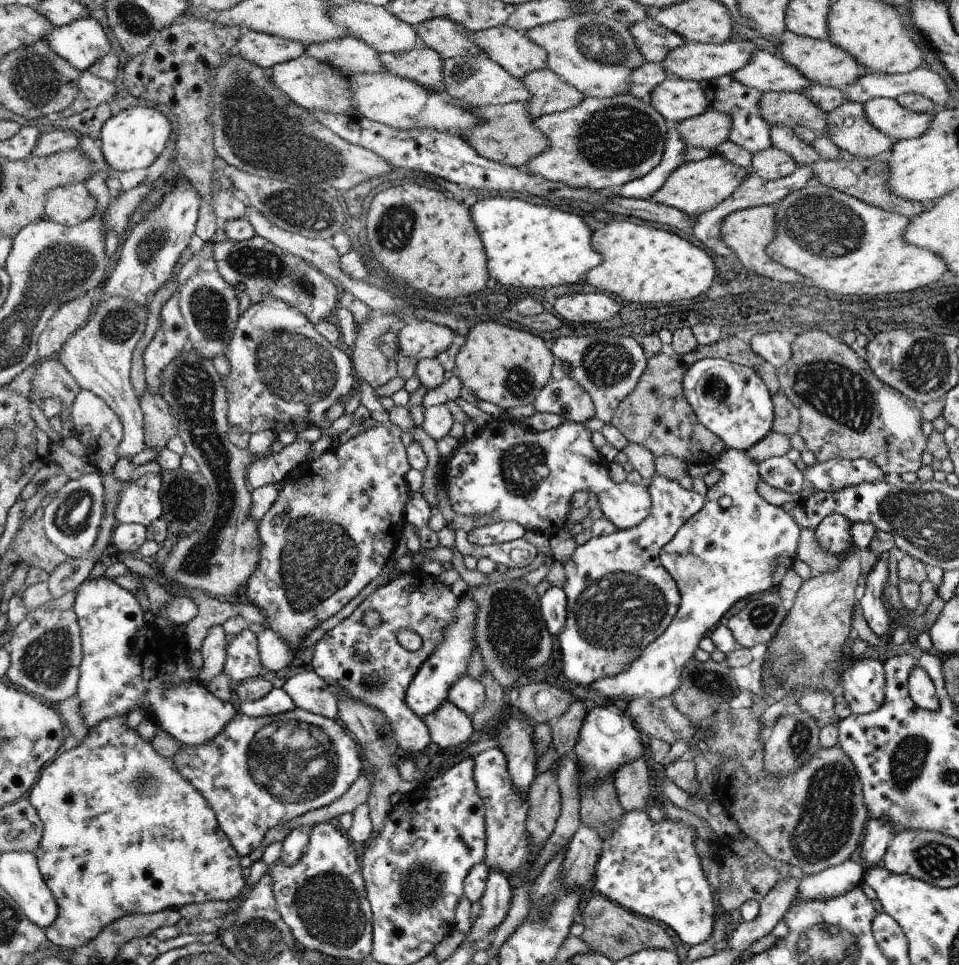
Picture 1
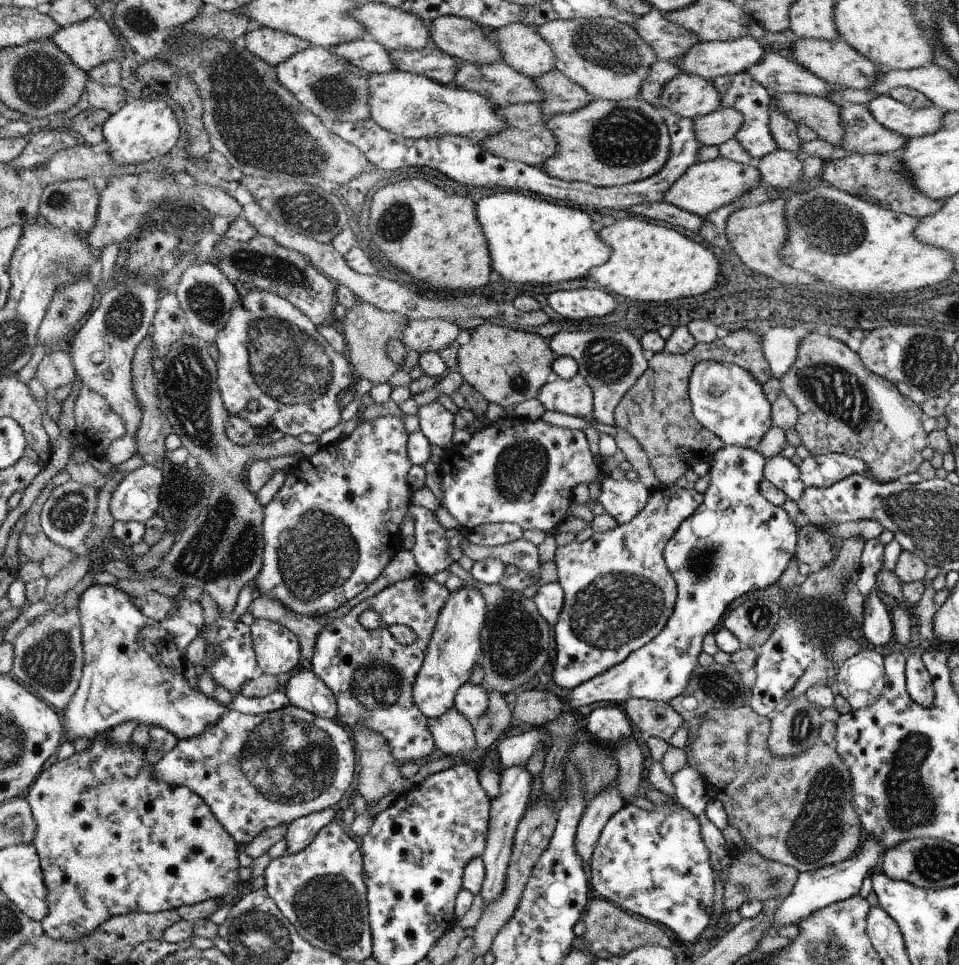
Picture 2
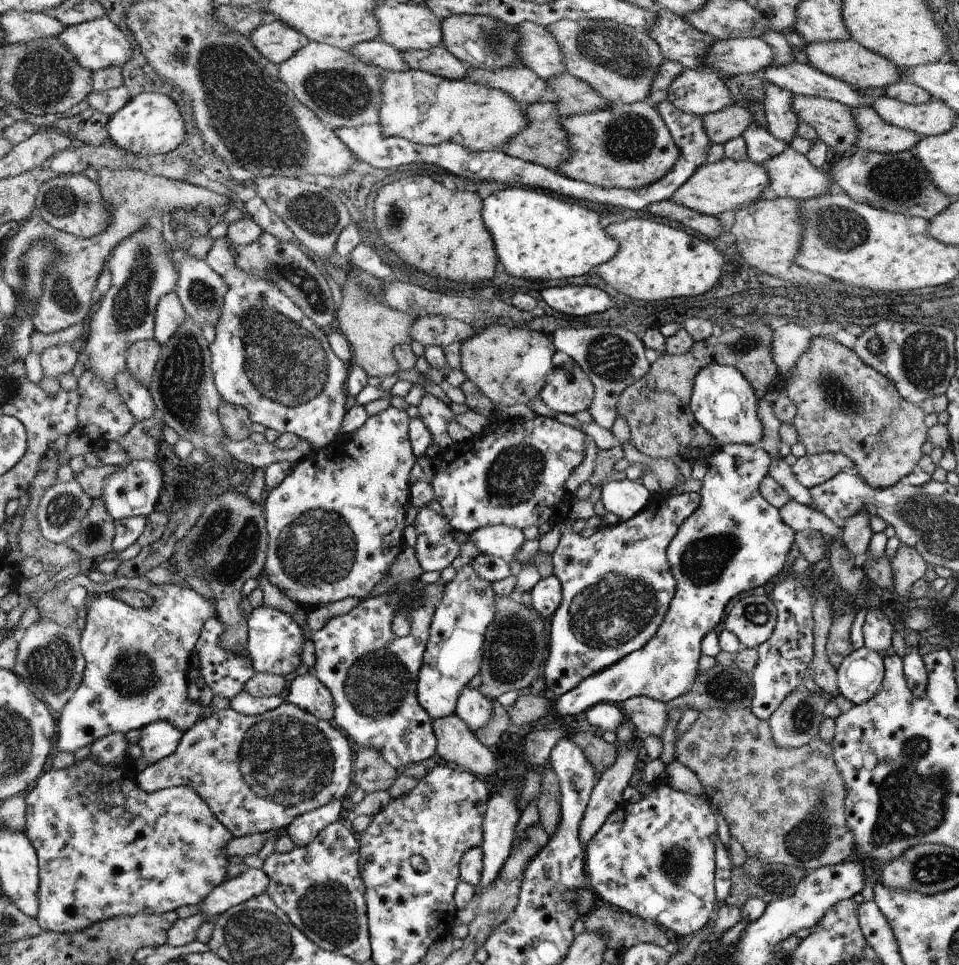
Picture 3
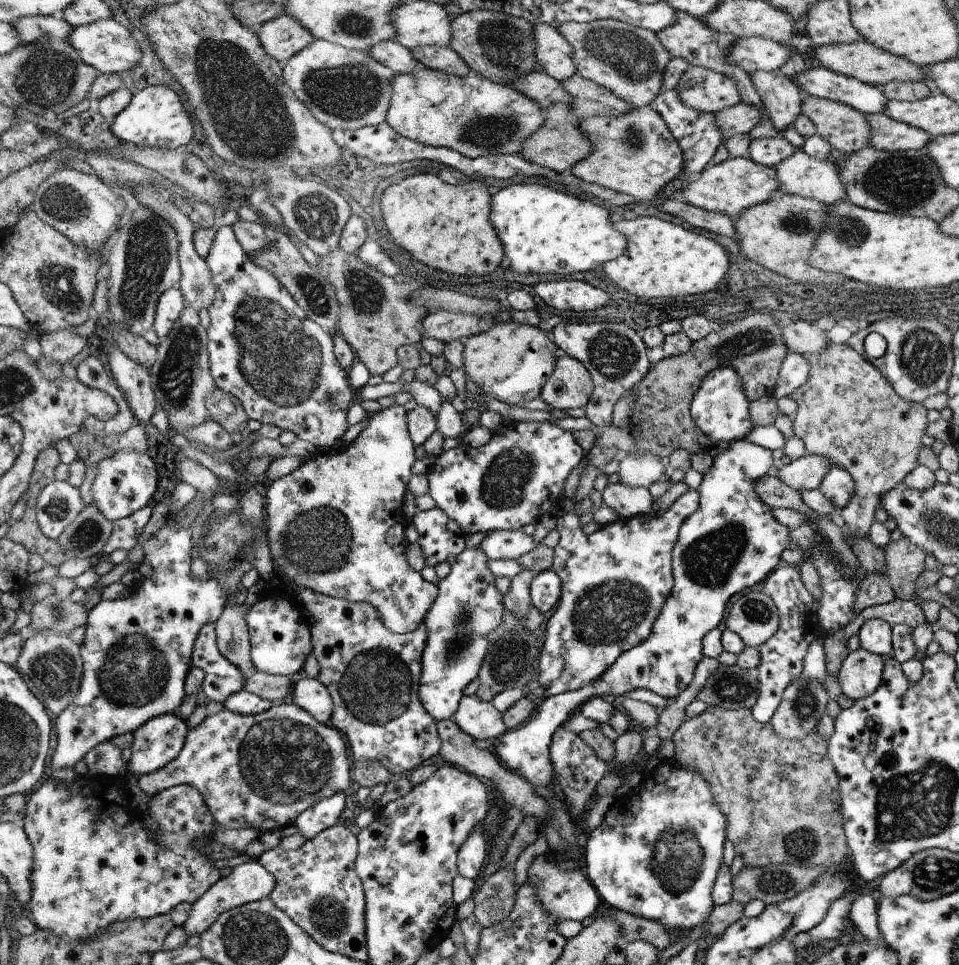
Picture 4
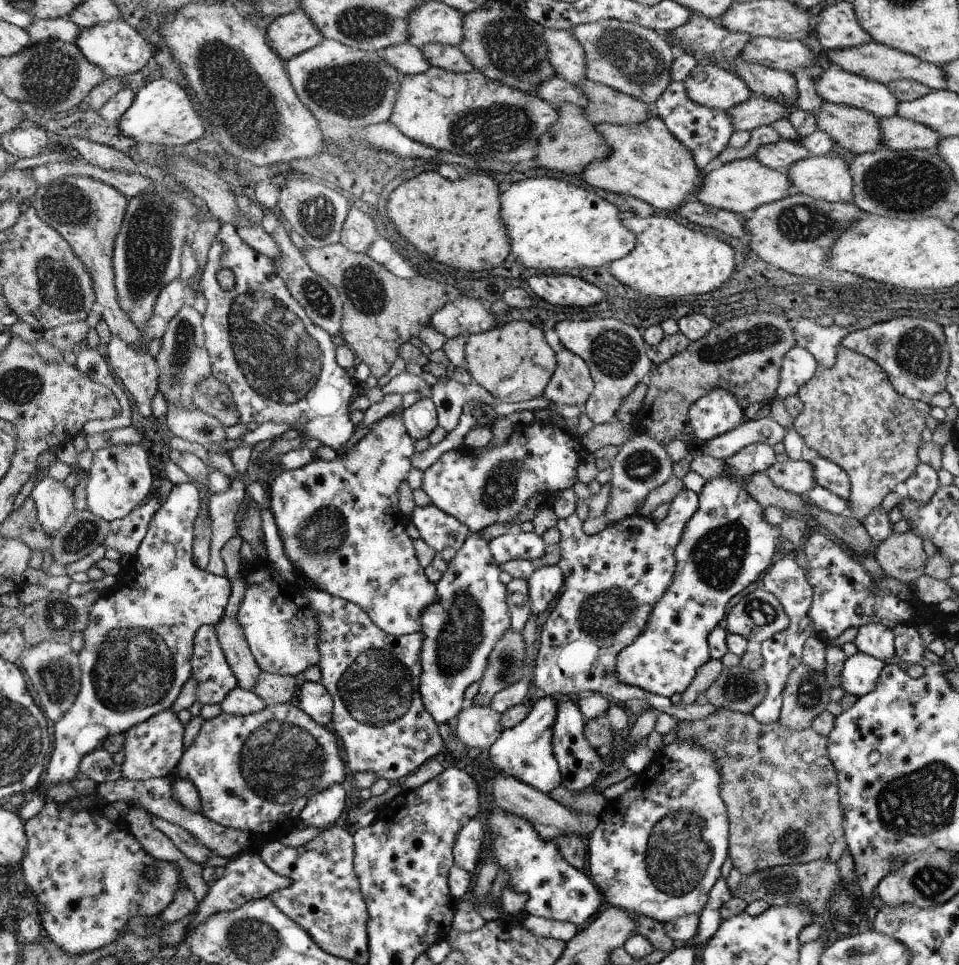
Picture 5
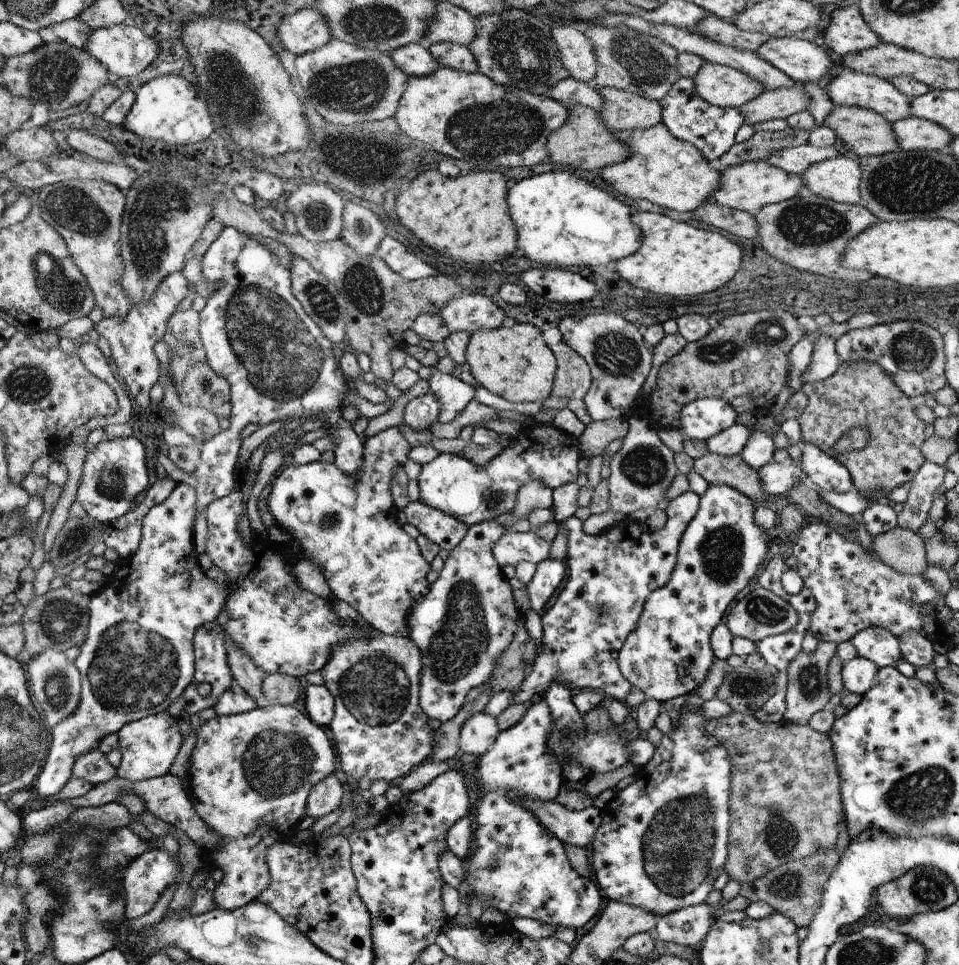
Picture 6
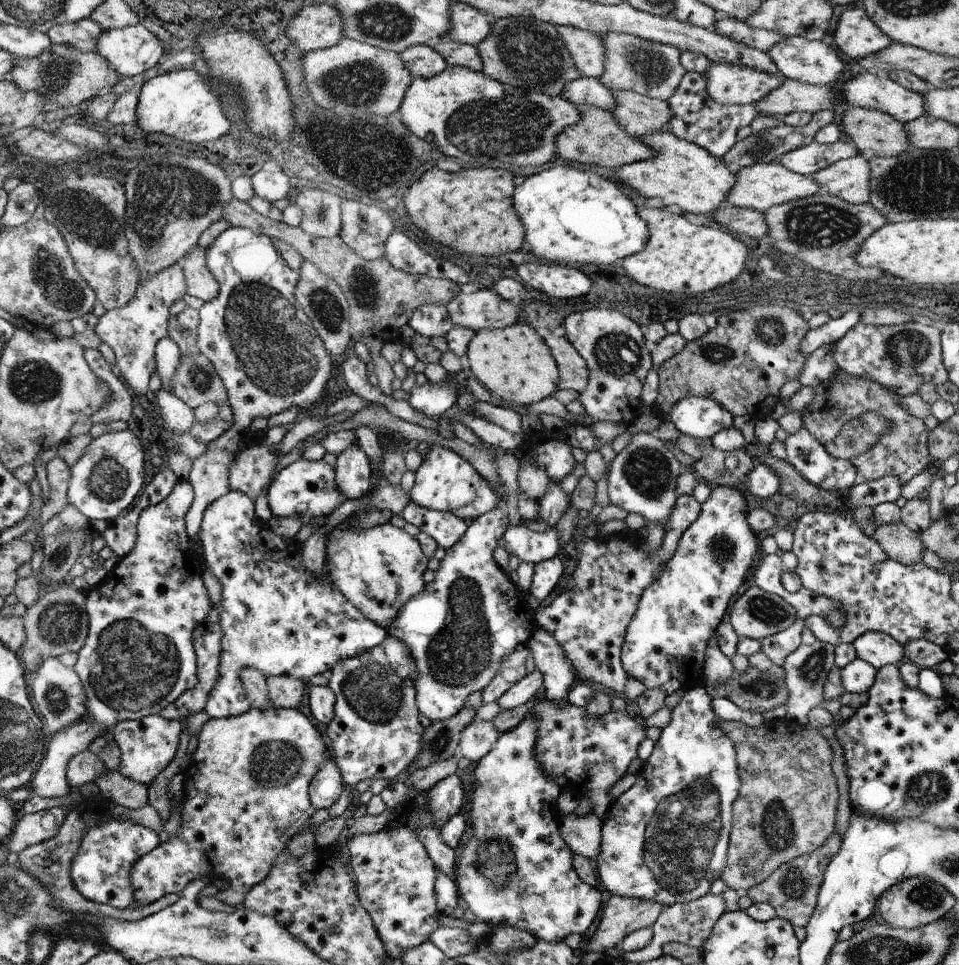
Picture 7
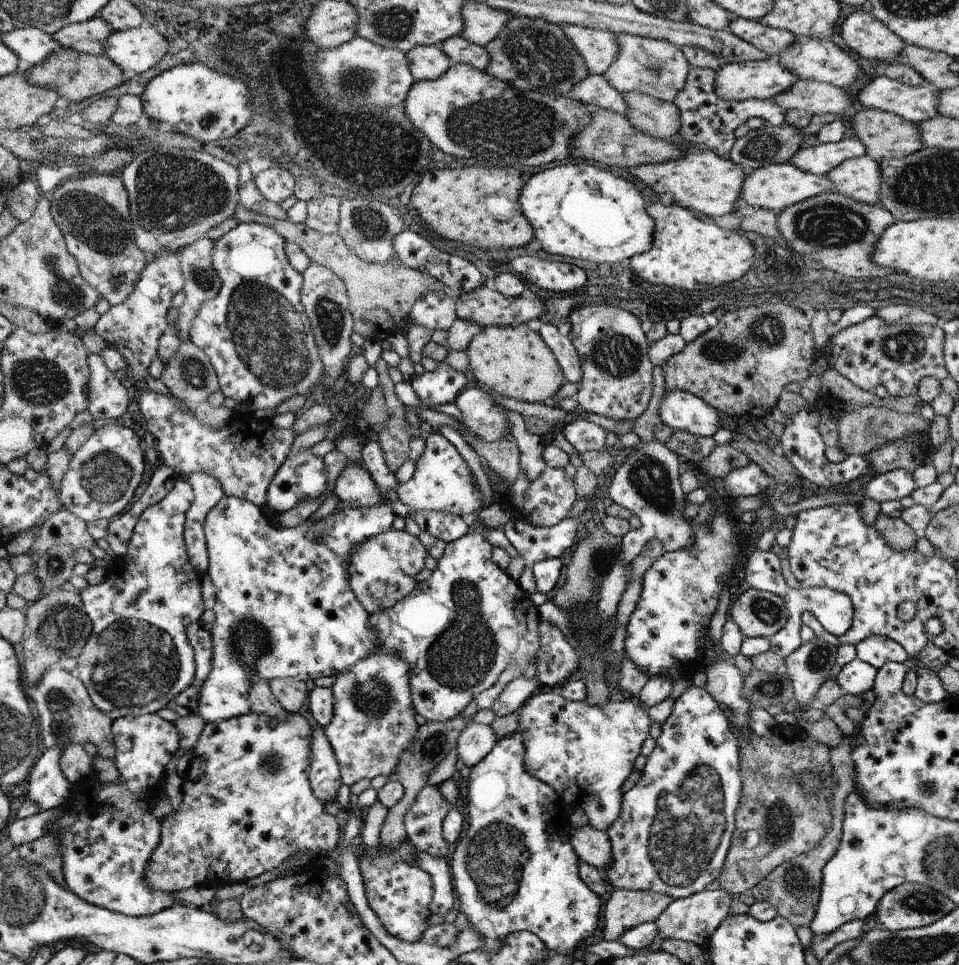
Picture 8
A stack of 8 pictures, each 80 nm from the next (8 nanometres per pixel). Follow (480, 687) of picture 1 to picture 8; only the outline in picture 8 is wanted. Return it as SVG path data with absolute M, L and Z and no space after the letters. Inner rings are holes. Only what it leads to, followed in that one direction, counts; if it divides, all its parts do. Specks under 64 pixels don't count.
M473 720L460 733L454 750L465 766L471 768L480 762L496 746L498 740L491 725L475 723Z

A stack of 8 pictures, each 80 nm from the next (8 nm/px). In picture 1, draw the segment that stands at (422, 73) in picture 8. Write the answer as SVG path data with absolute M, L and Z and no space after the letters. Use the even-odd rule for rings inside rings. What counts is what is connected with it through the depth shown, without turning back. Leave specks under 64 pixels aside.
M350 34L339 39L306 45L305 54L311 55L321 63L330 64L346 76L352 73L386 71L376 49Z

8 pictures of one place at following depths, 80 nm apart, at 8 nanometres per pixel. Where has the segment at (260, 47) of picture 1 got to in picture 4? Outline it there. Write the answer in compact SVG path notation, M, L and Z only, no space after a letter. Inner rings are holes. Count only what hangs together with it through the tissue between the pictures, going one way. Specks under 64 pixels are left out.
M278 15L257 29L260 44L272 58L284 63L316 38L290 15Z

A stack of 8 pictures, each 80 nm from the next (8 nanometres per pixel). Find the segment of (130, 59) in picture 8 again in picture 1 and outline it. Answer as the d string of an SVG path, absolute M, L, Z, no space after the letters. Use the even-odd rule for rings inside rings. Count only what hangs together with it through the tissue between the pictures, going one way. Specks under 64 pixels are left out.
M90 17L55 27L44 40L57 55L81 72L90 69L102 55L112 51L106 32Z

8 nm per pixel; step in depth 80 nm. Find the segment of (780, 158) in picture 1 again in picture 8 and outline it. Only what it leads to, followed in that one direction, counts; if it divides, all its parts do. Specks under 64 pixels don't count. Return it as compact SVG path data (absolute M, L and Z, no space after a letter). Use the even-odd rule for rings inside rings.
M866 154L842 161L824 176L832 181L833 191L843 194L845 197L867 205L879 203L881 170L879 164Z

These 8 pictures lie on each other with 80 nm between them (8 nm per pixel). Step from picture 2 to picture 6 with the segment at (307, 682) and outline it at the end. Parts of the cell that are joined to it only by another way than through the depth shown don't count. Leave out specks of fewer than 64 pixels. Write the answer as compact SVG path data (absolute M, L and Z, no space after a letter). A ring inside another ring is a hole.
M308 685L299 704L320 726L329 726L334 720L335 697L326 685Z

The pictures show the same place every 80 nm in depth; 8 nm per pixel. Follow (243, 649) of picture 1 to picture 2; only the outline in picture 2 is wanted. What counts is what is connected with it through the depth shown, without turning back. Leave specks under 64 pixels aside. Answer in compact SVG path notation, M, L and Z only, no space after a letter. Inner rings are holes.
M218 617L215 624L210 628L204 629L206 649L213 644L218 643L221 646L221 657L212 666L211 673L213 681L221 684L228 689L233 696L239 692L241 686L246 681L251 681L260 672L257 666L257 658L254 650L253 640L251 639L250 627L244 623L233 623L228 617Z

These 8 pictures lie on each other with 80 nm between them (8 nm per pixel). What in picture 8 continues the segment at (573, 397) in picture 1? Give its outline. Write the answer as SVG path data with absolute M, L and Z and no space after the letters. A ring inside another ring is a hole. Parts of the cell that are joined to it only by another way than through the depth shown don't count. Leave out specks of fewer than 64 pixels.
M543 323L538 330L539 335L556 357L565 382L579 384L583 380L581 358L569 337L562 336L557 326L550 323Z

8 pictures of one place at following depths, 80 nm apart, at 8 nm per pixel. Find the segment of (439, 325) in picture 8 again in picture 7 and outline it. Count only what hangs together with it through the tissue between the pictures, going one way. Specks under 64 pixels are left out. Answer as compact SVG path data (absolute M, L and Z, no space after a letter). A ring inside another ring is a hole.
M425 304L415 310L415 313L409 320L409 326L416 333L431 339L434 336L446 337L448 332L452 330L453 324L446 305Z

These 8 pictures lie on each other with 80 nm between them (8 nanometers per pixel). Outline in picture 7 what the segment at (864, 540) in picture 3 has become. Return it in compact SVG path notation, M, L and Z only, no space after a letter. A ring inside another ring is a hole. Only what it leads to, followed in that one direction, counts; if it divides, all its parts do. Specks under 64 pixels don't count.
M842 370L838 372L837 380L828 380L813 388L814 398L801 413L803 426L818 442L826 445L840 433L844 423L866 413L876 413L889 423L889 430L874 444L870 444L864 454L852 457L849 461L856 467L857 474L862 474L862 478L867 481L890 475L899 478L901 484L906 485L909 480L916 479L917 474L928 468L932 462L926 446L929 430L924 421L910 415L900 404L902 397L888 387L872 379L851 377Z

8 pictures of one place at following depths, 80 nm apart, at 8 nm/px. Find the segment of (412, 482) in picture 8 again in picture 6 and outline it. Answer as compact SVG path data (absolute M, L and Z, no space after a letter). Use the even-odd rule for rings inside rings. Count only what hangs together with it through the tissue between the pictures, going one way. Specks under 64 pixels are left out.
M536 424L525 427L511 444L484 466L475 465L472 461L452 453L440 453L428 464L421 466L417 476L418 486L423 503L440 509L442 512L465 522L469 527L484 521L502 520L517 503L517 492L528 483L537 481L554 490L562 484L576 481L578 478L578 460L580 460L580 443L577 436L558 429L554 424Z

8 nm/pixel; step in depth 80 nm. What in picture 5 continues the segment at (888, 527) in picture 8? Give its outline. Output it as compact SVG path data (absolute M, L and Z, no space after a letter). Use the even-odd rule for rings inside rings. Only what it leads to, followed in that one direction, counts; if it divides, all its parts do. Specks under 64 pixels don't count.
M908 531L901 535L890 535L886 540L878 544L874 556L888 577L896 579L905 585L914 584L917 578L925 574L928 560L924 551L923 540L914 531Z

